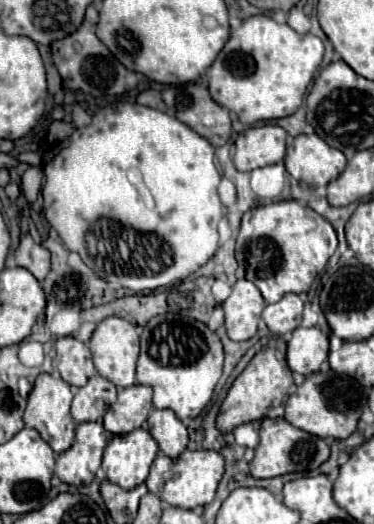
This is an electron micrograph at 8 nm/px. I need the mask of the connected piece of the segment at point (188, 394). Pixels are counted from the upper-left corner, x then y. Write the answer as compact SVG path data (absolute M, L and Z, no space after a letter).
M165 313L153 317L141 333L141 355L137 361L137 383L153 387L153 405L171 409L181 421L197 417L213 397L223 371L223 345L205 323Z

